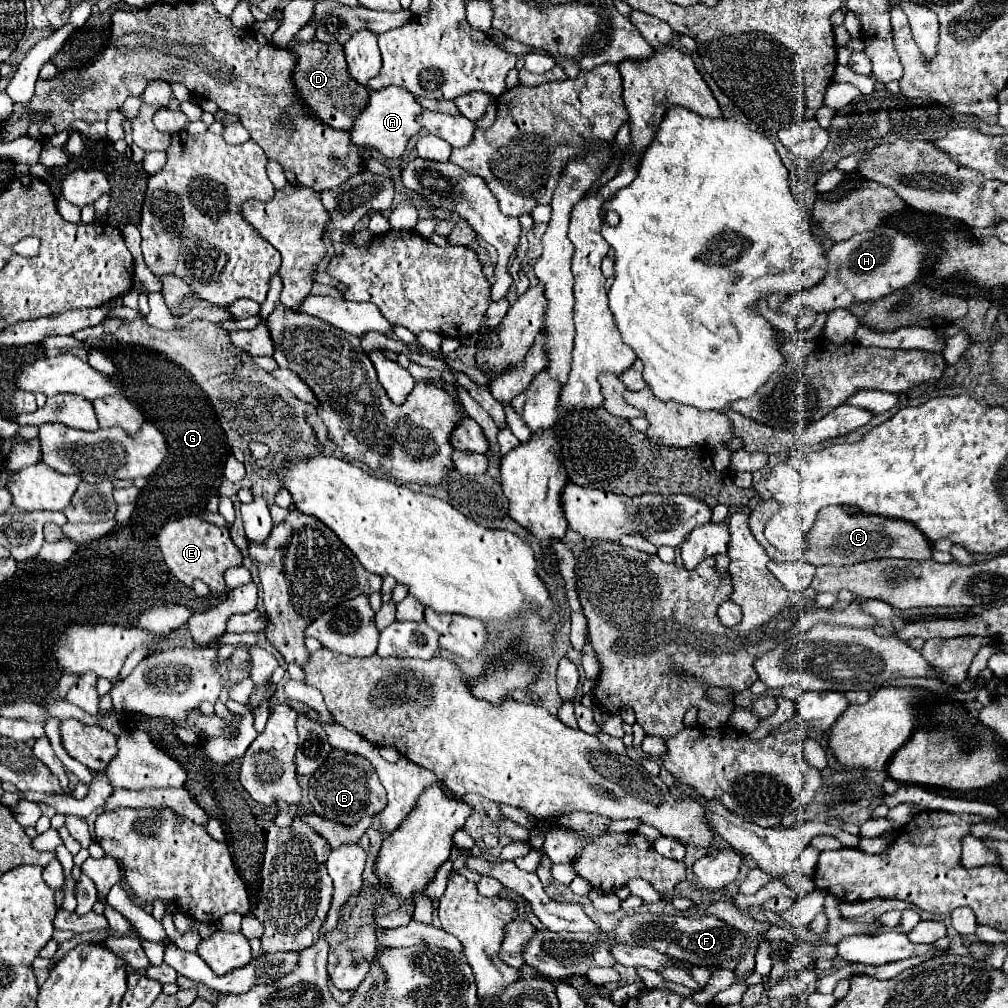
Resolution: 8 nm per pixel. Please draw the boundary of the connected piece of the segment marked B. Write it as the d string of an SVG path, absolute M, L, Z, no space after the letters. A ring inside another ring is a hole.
M332 749L328 753L326 763L314 771L310 777L310 803L316 811L316 815L322 815L332 821L340 821L344 825L352 825L360 821L366 815L376 815L380 813L388 803L386 791L376 775L376 769L368 759L356 753L348 753L344 749Z

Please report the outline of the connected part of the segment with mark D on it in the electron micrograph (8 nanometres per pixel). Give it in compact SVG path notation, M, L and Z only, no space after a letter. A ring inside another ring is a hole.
M314 39L304 45L296 45L292 41L290 49L298 55L298 63L294 67L296 89L300 91L308 107L312 107L312 113L334 129L352 127L352 115L360 115L360 111L364 111L364 103L368 103L370 89L360 87L360 83L356 83L348 75L342 45L326 45Z

